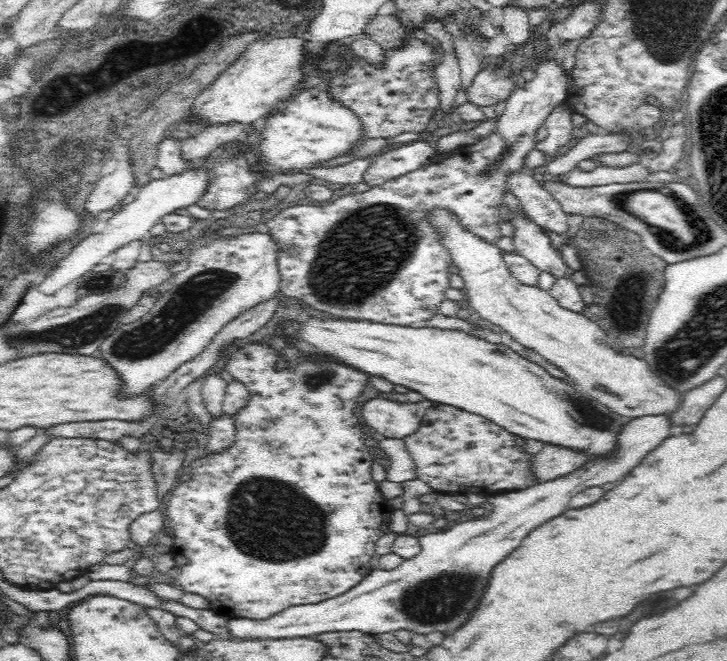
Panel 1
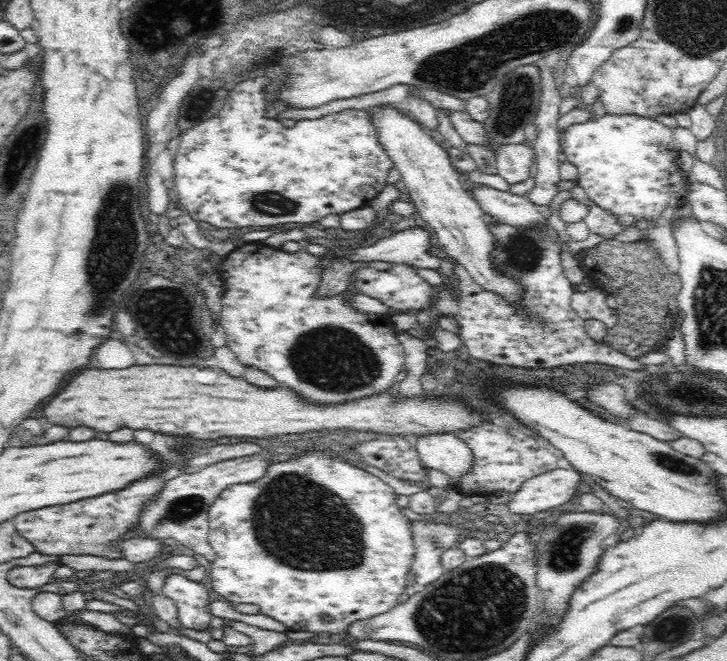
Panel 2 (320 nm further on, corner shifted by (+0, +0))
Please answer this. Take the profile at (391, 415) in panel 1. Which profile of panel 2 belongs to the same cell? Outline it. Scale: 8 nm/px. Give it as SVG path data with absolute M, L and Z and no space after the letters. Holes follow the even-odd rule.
M453 432L426 433L412 438L413 447L416 455L420 459L420 463L424 468L436 469L442 473L446 473L452 479L452 485L458 482L458 477L462 473L468 472L468 468L472 466L472 454Z

